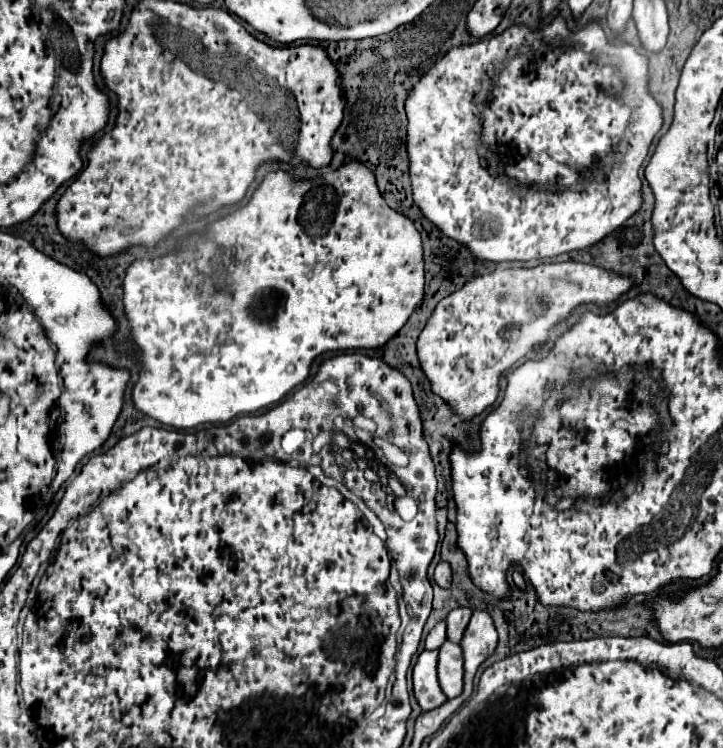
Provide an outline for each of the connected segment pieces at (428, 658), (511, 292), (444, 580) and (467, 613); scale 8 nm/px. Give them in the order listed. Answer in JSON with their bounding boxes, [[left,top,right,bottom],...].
[[412,651,446,711],[416,261,634,423],[434,561,452,587],[446,607,472,643]]

